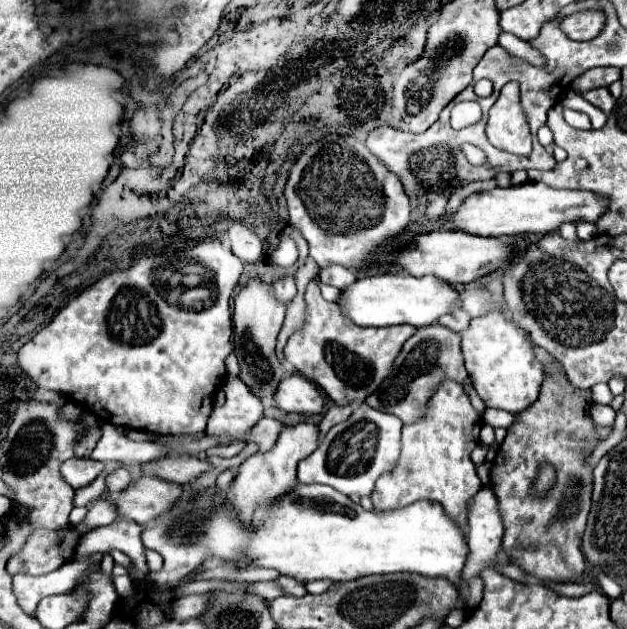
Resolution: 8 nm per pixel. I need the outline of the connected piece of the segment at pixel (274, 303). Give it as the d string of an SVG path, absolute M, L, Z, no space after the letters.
M251 279L235 297L233 341L235 341L235 355L241 367L239 377L261 401L271 401L279 381L285 377L285 367L275 353L277 335L285 319L285 309L287 307L273 297L271 287L259 279Z

